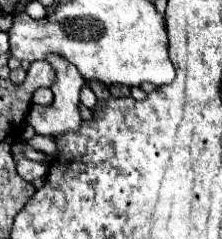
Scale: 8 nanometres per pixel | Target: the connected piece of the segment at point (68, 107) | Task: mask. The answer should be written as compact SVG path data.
M46 54L46 62L54 68L56 72L56 80L52 84L52 92L54 92L54 104L52 106L30 106L30 112L26 114L26 122L30 126L34 126L34 130L38 134L46 134L46 136L58 136L60 132L74 132L80 128L80 112L78 112L78 102L80 102L80 88L86 82L82 78L82 74L78 72L78 68L74 64L70 64L64 56L58 54Z

